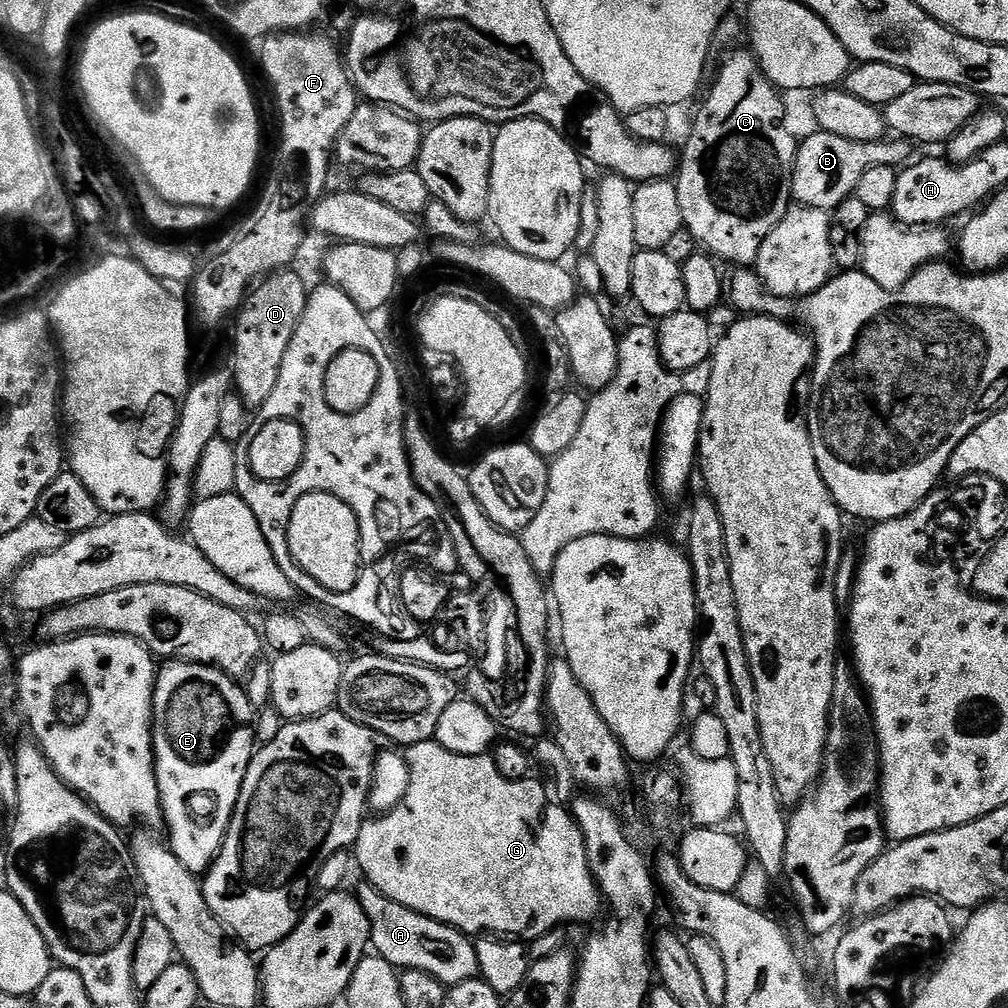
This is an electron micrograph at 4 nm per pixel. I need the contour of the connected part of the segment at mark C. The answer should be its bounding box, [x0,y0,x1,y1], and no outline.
[674,50,798,266]

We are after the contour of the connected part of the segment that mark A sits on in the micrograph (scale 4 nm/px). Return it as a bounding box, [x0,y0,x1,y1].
[358,883,479,986]

